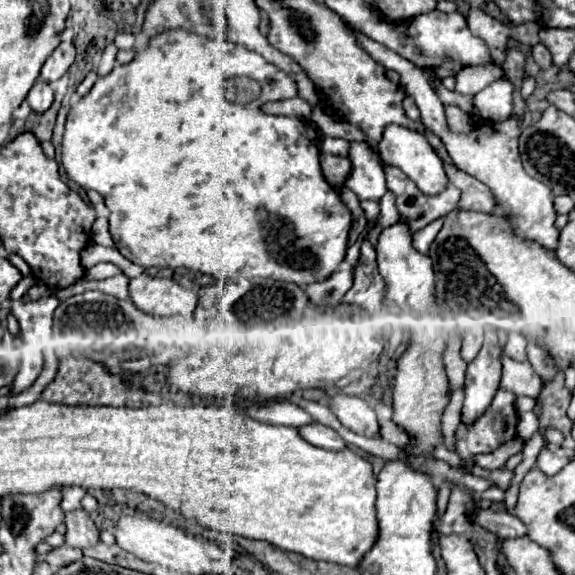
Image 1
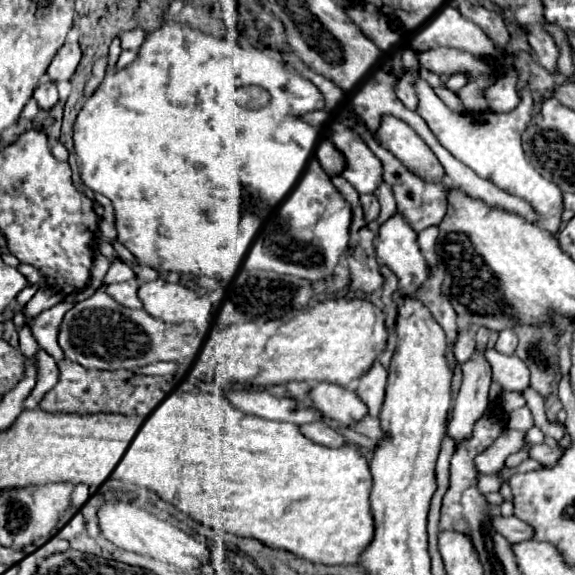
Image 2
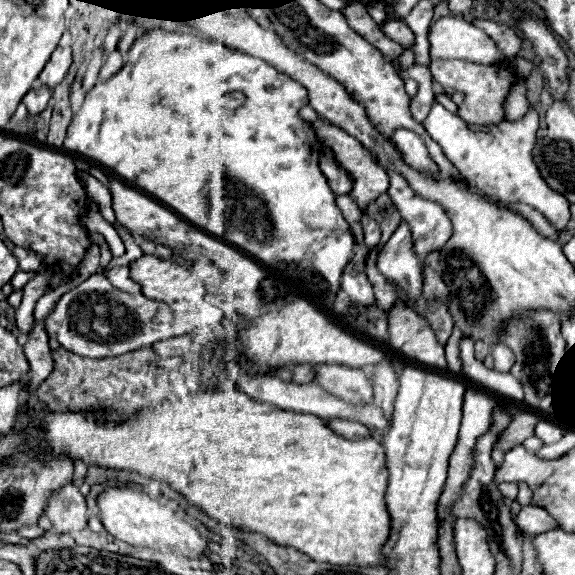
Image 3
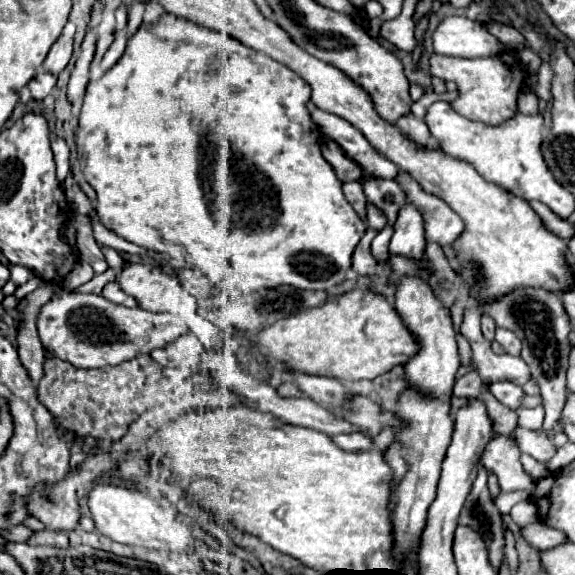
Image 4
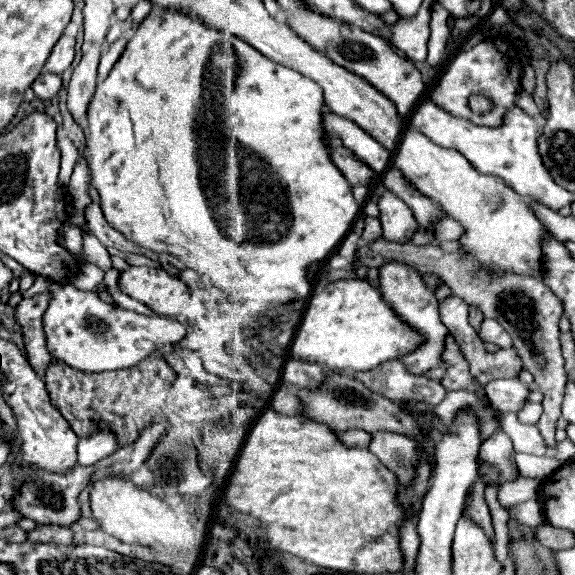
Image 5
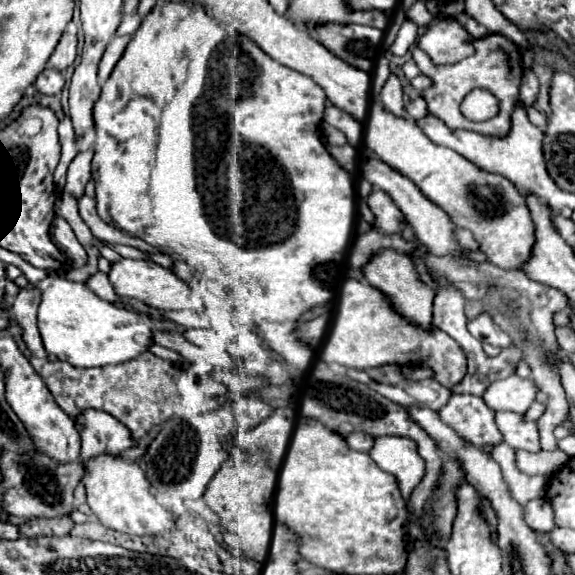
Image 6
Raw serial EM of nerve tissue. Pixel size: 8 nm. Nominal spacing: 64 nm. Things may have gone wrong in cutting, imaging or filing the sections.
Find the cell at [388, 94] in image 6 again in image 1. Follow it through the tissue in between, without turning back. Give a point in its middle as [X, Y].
[400, 146]

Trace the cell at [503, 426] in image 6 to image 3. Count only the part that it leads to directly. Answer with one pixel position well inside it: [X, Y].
[549, 433]

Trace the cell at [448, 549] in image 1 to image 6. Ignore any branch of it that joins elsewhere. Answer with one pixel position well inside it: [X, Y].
[474, 561]

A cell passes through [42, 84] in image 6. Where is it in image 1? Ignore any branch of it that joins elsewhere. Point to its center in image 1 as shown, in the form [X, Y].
[40, 98]

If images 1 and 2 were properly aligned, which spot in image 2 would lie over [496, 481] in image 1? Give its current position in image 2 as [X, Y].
[490, 479]

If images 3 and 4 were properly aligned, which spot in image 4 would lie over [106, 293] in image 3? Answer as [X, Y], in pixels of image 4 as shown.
[100, 304]

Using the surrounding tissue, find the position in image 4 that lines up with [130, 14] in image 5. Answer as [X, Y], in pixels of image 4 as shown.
[127, 12]

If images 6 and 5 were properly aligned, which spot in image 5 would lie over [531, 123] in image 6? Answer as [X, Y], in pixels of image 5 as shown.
[532, 120]

